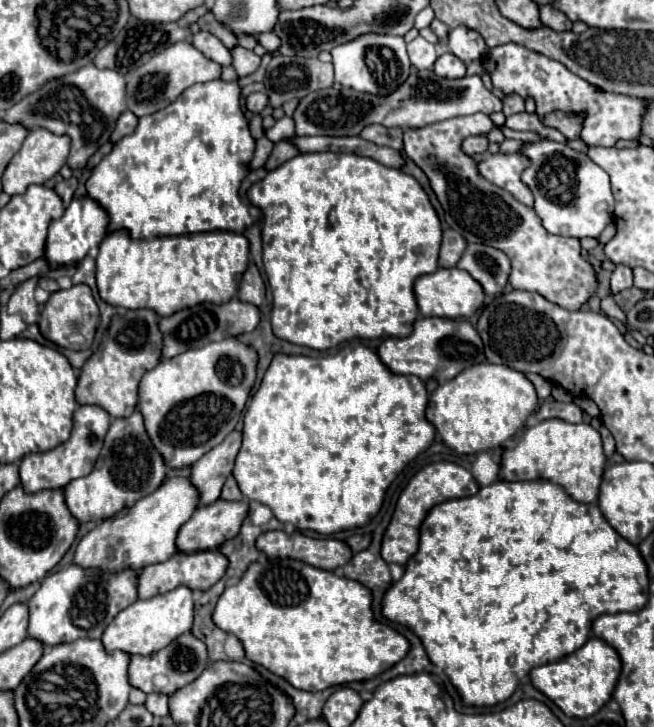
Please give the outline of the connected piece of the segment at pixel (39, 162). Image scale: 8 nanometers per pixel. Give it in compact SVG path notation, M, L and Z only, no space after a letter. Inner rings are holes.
M32 128L22 144L22 148L14 154L14 158L10 160L10 164L6 166L4 170L4 176L2 176L2 190L10 196L14 194L22 194L26 192L26 188L30 184L44 184L48 182L50 178L54 178L60 168L66 164L66 158L68 158L68 152L70 152L70 136L62 134L52 134L50 130L46 128Z

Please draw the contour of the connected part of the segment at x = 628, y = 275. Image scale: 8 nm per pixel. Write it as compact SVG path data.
M618 264L616 270L612 272L610 288L612 288L612 294L618 294L618 292L622 292L626 288L632 288L632 268Z

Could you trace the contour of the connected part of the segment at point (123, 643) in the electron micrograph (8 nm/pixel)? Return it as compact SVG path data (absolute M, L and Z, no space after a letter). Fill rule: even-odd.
M180 586L172 592L154 596L150 600L136 600L108 624L108 628L102 634L102 644L104 644L106 652L122 650L130 656L134 656L134 654L150 656L150 654L166 648L174 638L178 638L180 634L184 634L192 628L192 612L194 612L192 590L186 586Z

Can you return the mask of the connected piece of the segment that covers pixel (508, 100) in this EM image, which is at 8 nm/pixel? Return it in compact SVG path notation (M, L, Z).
M506 96L504 98L504 116L512 116L512 114L520 114L524 112L524 100L520 96Z

